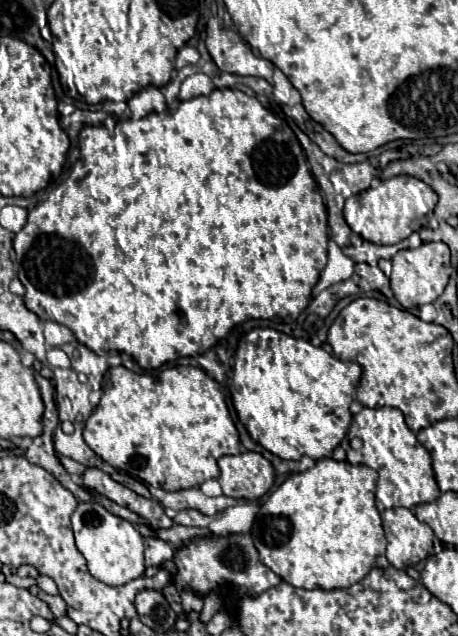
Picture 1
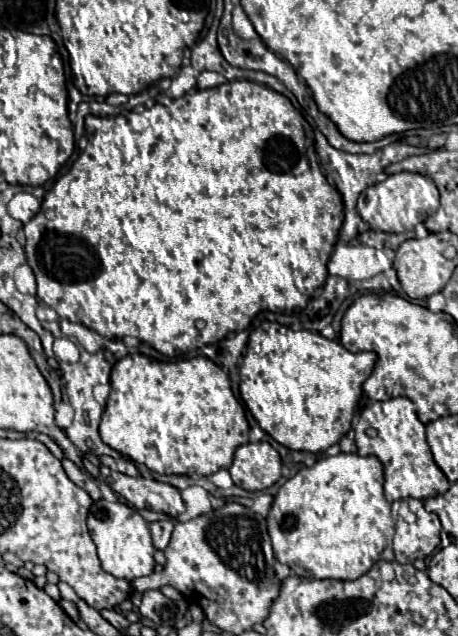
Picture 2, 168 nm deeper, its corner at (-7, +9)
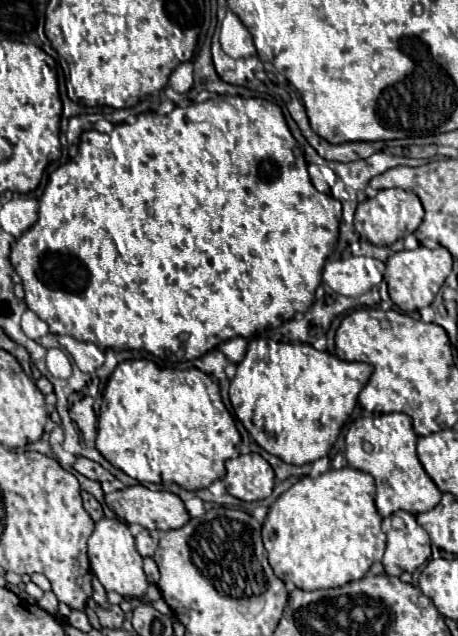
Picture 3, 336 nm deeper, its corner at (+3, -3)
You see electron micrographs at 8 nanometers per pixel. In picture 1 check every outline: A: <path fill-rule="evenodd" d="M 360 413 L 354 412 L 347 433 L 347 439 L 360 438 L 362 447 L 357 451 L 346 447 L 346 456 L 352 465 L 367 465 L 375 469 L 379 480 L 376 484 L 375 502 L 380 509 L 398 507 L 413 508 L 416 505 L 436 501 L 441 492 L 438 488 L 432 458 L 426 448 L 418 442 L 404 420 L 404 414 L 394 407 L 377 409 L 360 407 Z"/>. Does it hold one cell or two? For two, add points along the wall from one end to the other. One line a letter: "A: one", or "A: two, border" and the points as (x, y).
A: one

